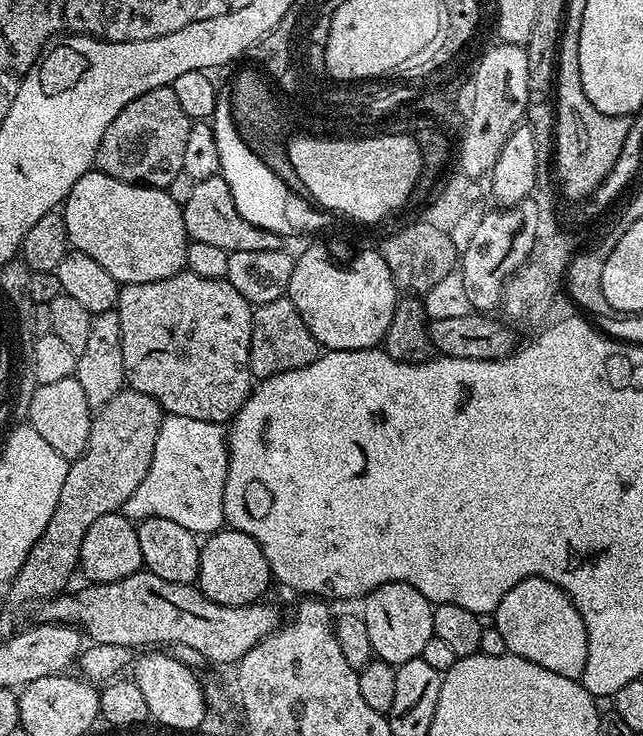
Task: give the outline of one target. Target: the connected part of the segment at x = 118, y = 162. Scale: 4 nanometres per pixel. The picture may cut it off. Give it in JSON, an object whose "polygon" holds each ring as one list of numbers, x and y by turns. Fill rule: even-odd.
{"polygon":[[171,86,166,88,155,88,130,102,106,126,106,134,102,134,102,142,96,151,95,171,104,172,110,178,121,180,127,184,143,184,150,188,168,189,170,182,178,178,178,174,184,171,182,158,184,157,186,147,186,137,190,135,193,120,182,110,178,98,174,98,174,90]]}

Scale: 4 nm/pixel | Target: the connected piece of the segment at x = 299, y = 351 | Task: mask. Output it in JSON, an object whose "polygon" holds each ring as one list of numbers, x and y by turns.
{"polygon":[[287,295,280,296,274,302,257,304,252,309,252,329,250,330,250,354,248,365,257,381,265,380,267,376,282,374,286,370,298,370,321,355,322,349,310,334,306,322,302,322,302,314,289,300]]}

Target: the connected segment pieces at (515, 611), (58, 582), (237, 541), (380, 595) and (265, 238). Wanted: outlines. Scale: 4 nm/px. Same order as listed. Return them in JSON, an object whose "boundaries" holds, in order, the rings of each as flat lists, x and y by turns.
{"boundaries":[[[537,576,524,579,503,596,502,602,492,614,492,619,494,619,494,630,502,638,505,651,509,655,526,658,527,661,544,666,571,680,579,679,583,675,588,661,588,635,585,622,578,614,572,600,556,583]],[[122,390,93,415,92,429,84,454,71,461,58,494,58,506,46,522,46,530,36,539,26,562,10,581,12,600,32,604,51,600,65,591,68,579,77,575,86,530,102,514,119,512,150,470,160,424,165,418,160,404,141,392]],[[225,527,213,532,200,546,200,591,210,598,210,602,218,602,222,606,246,606,257,603,260,596,273,583,274,577,266,562,266,554,262,554,262,546,250,538,250,534,242,534,234,528]],[[389,582,374,589,363,597,362,617,366,624,367,637,370,638,372,655,393,666,410,662,422,654,426,642,430,642,434,630,434,607,414,586,406,582]],[[221,175,198,180,191,197,182,207,184,210,184,225,188,231,189,241,206,242,213,246,219,246,221,250,227,252,278,250,285,247,285,237,270,230,262,230,258,226,246,222,246,218,242,218,242,214,238,214,238,206,234,206,230,186,226,186,224,177]]]}

